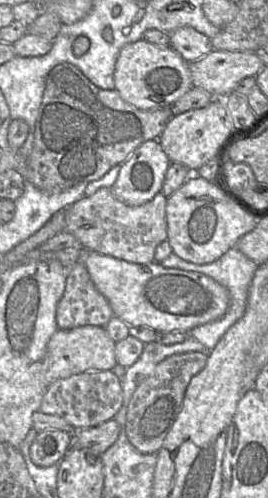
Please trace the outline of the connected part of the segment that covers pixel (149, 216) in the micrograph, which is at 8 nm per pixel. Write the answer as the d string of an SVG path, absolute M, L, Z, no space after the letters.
M100 188L94 194L83 197L68 206L65 215L65 227L62 232L72 234L84 249L121 259L130 263L150 264L154 259L157 246L167 239L166 204L167 197L161 192L140 206L129 206L119 201L111 188Z

